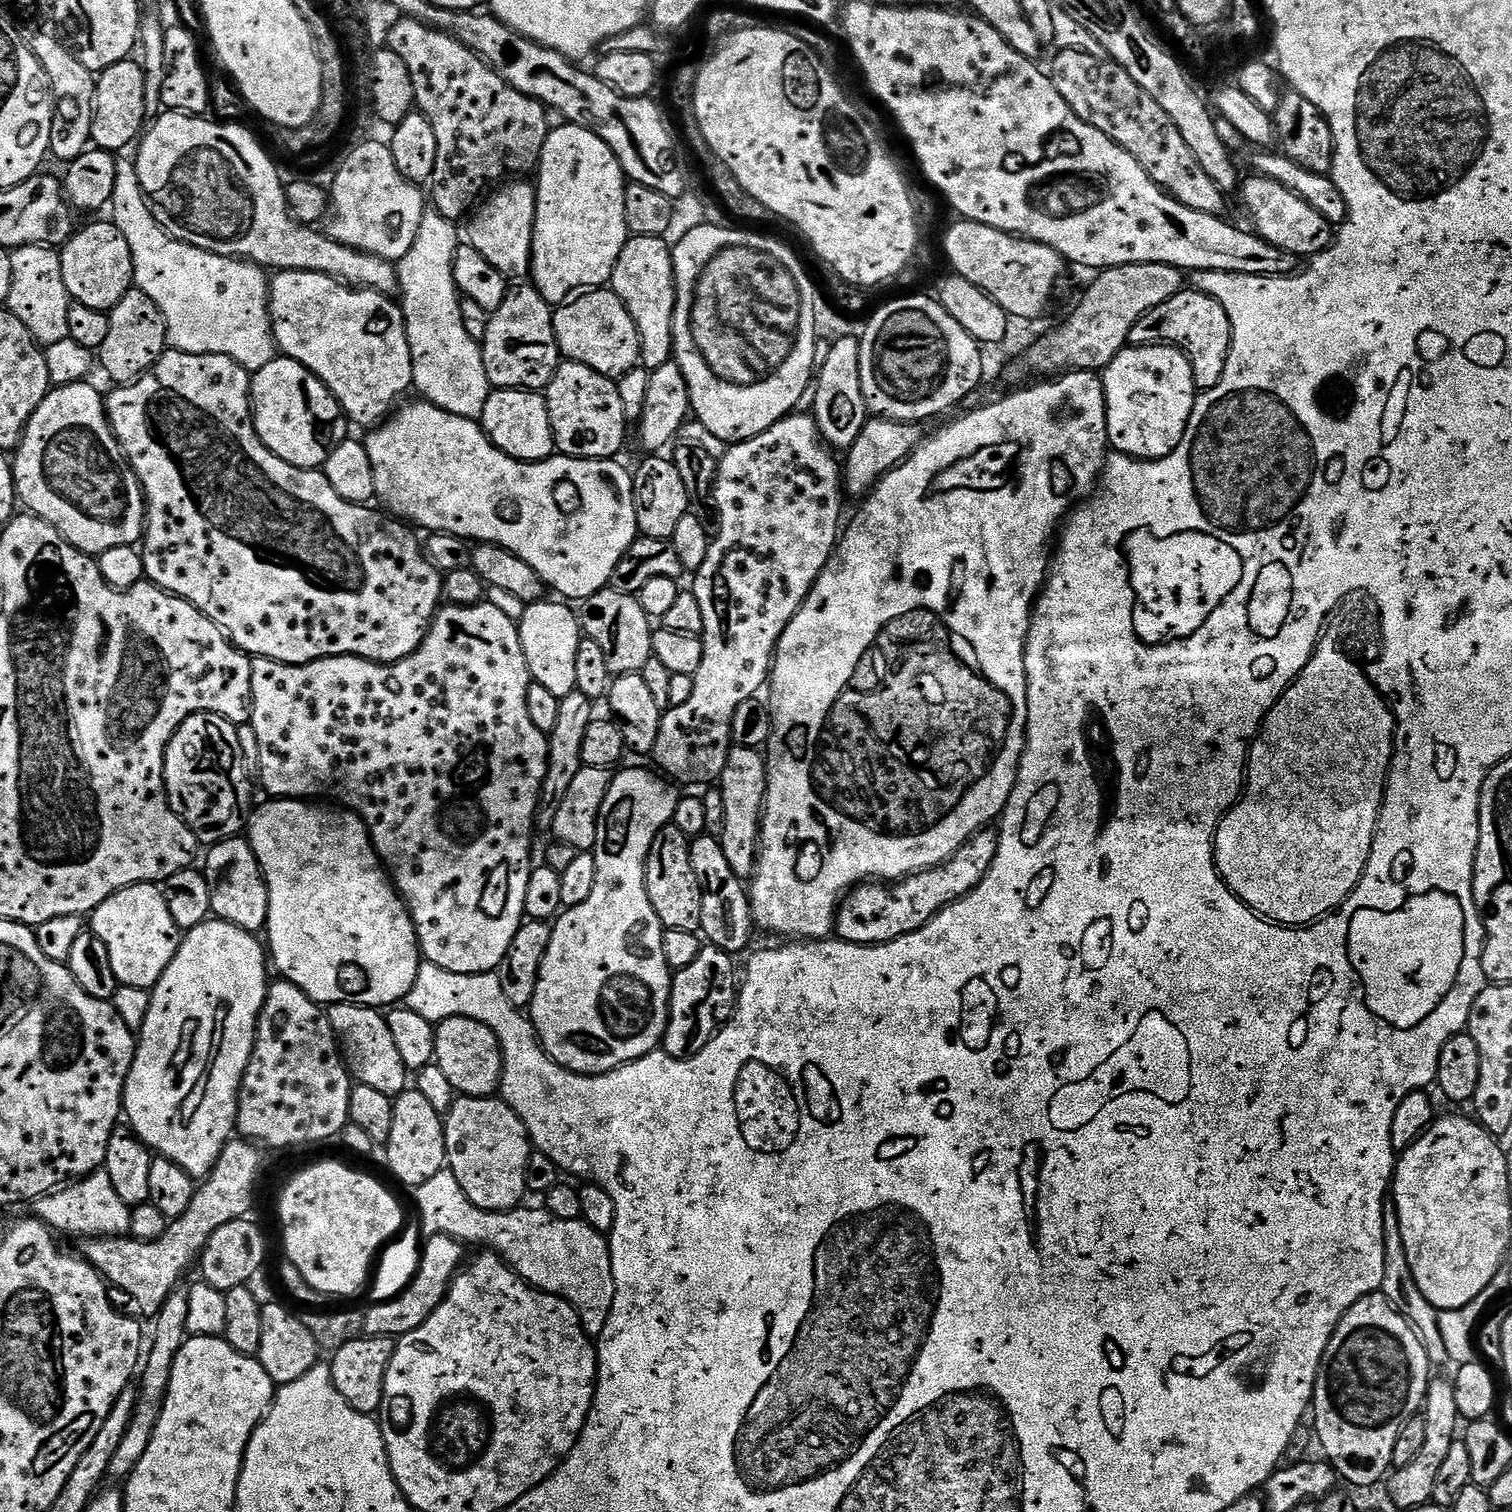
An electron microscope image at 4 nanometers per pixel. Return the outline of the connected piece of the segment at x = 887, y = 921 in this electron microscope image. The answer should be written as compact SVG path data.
M981 830L971 836L945 864L895 882L865 882L853 888L837 911L835 935L851 944L885 944L917 932L943 908L979 886L998 854L999 841L995 831Z

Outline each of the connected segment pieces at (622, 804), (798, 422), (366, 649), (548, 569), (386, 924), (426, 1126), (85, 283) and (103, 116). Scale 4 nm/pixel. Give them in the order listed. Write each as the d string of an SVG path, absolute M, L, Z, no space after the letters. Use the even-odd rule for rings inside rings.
M628 768L625 772L619 772L617 771L612 777L612 785L602 802L602 810L598 818L596 846L594 849L596 857L594 890L590 890L590 898L586 898L586 902L561 911L552 924L550 946L546 950L546 958L542 962L538 986L534 990L534 998L530 1005L532 1026L536 1029L536 1035L540 1043L543 1044L549 1058L555 1064L561 1064L563 1068L568 1068L571 1072L576 1072L580 1076L601 1076L603 1072L612 1072L624 1064L640 1060L643 1056L648 1056L651 1052L657 1051L661 1047L664 1031L668 1025L668 1007L670 1006L674 973L666 962L666 950L662 950L666 929L662 926L658 914L654 914L654 906L650 906L650 898L646 890L646 882L644 881L644 866L648 862L650 846L654 842L658 830L662 830L667 824L672 823L674 810L678 806L681 793L663 775L657 774L655 771L652 771L652 773L647 772L644 768Z
M789 414L770 430L731 445L718 460L714 512L720 529L711 537L706 562L702 562L694 574L696 581L690 584L690 591L702 606L702 666L692 677L694 694L682 706L671 706L661 715L658 742L651 753L656 759L655 767L677 785L708 786L719 781L734 747L732 727L738 706L753 699L759 693L756 691L769 683L776 644L836 550L842 535L840 511L846 501L846 489L842 464L835 455L821 438L815 416Z
M168 350L161 356L160 361L142 378L138 378L133 384L116 386L111 390L113 392L107 393L106 396L108 421L122 446L122 450L127 454L128 461L132 463L132 469L138 478L138 482L144 487L146 527L142 541L142 555L144 557L144 575L151 583L157 584L164 592L172 592L175 596L189 600L202 614L206 614L206 618L210 618L210 622L214 622L214 626L222 629L234 647L240 649L241 652L247 652L249 657L252 658L261 656L267 660L282 662L283 664L309 664L315 660L325 660L331 656L361 656L364 660L373 660L375 664L397 664L402 658L406 658L410 654L414 654L414 650L418 650L418 646L426 638L428 627L431 626L432 620L442 607L444 594L444 576L428 560L422 540L415 536L417 533L407 523L401 522L383 511L380 511L381 513L375 512L375 507L367 504L346 502L346 498L342 498L342 494L338 494L338 490L334 490L334 486L330 486L330 482L324 476L323 471L315 468L295 468L290 466L290 462L278 458L278 454L271 452L256 432L256 421L252 407L252 381L250 374L241 364L234 362L228 356L219 356L218 354L186 354L185 352Z
M427 402L419 403L405 403L403 406L397 407L383 424L371 429L365 435L368 437L363 437L362 440L366 454L370 454L370 466L374 466L376 500L379 503L384 503L385 506L383 505L383 507L393 517L399 518L417 529L429 528L427 531L432 534L459 536L465 542L496 544L499 548L510 550L515 556L522 558L522 562L526 562L526 566L530 566L530 570L538 573L545 585L551 591L553 588L557 592L557 594L555 593L557 597L568 602L573 602L572 600L583 602L590 599L594 594L605 591L611 585L612 575L618 566L618 562L624 557L626 550L630 550L630 546L638 539L634 490L632 489L634 476L631 471L627 472L619 464L621 462L619 459L576 460L572 456L553 454L547 460L535 462L515 460L513 456L508 456L502 450L498 450L498 446L492 444L491 438L485 434L483 427L477 421L467 420L458 414L450 414L446 410Z
M272 798L267 802L269 804L262 805L260 809L257 807L249 815L246 821L246 838L252 844L254 854L260 863L260 869L264 872L264 881L268 883L270 906L266 925L266 933L268 932L266 948L270 953L270 960L275 971L277 968L283 979L301 988L314 1003L321 1006L358 1004L362 1007L384 1010L389 1006L396 1006L407 1001L410 986L414 986L414 978L418 978L418 970L422 963L420 943L416 937L416 927L412 916L408 913L408 906L400 899L400 893L396 891L395 884L392 883L384 865L380 863L380 856L376 853L375 846L372 845L367 826L354 812L347 810L331 812L328 808L319 808L316 805L319 803L305 802L300 798Z
M407 1090L401 1093L400 1096L393 1099L392 1105L394 1106L394 1122L390 1125L390 1138L388 1139L386 1145L386 1151L388 1151L388 1168L394 1175L397 1176L398 1179L401 1180L402 1183L409 1184L409 1189L414 1190L422 1182L426 1182L430 1178L434 1178L434 1174L445 1171L448 1155L446 1154L446 1138L444 1137L444 1122L442 1119L442 1113L438 1110L434 1110L434 1106L430 1106L430 1102L427 1098L415 1090Z
M111 222L105 224L88 224L77 231L68 243L59 249L62 262L62 278L66 281L66 290L73 301L82 306L90 306L99 312L108 312L118 302L122 302L124 295L134 284L132 274L132 255L130 246L126 246L126 238L122 238L122 230L118 230Z
M129 58L99 73L96 109L92 119L92 144L105 152L120 154L127 144L135 145L146 128L146 78L144 65Z

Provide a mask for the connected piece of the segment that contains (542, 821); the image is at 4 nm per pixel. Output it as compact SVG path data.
M574 691L569 696L563 697L558 710L558 726L550 734L548 742L548 769L546 778L542 782L540 791L540 801L536 807L536 818L534 821L537 829L551 829L554 818L558 814L558 809L562 807L562 802L570 790L570 782L579 774L584 767L582 762L582 742L586 742L586 730L590 730L594 719L594 701L586 698L586 694Z

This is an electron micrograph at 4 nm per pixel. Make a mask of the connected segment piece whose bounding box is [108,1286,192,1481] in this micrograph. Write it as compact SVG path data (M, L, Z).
M177 1286L166 1298L166 1302L160 1307L160 1312L154 1317L156 1333L151 1333L150 1347L146 1352L146 1359L142 1364L142 1371L138 1376L138 1395L136 1398L136 1409L130 1418L130 1426L122 1438L122 1443L118 1445L118 1450L114 1453L114 1458L110 1458L108 1476L111 1479L123 1481L138 1466L142 1454L146 1454L146 1446L150 1446L150 1438L154 1434L154 1426L158 1426L158 1418L162 1414L164 1399L170 1386L170 1374L172 1364L176 1361L176 1355L185 1342L188 1332L188 1315L192 1298L189 1289L184 1286Z

